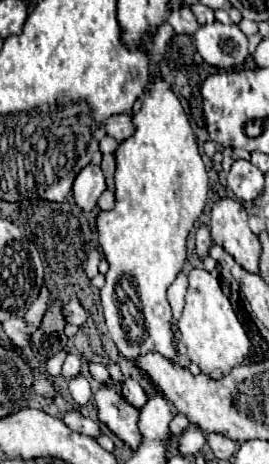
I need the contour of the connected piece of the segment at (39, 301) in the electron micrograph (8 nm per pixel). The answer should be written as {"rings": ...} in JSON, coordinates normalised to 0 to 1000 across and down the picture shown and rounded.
{"rings":[[[175,610],[160,614],[160,623],[152,623],[152,636],[123,649],[123,657],[108,662],[108,670],[93,675],[93,692],[108,696],[108,718],[123,718],[138,705],[145,705],[145,696],[152,696],[152,688],[160,688],[160,675],[167,675],[167,666],[175,666],[175,657],[182,657],[182,619],[175,619]]]}

